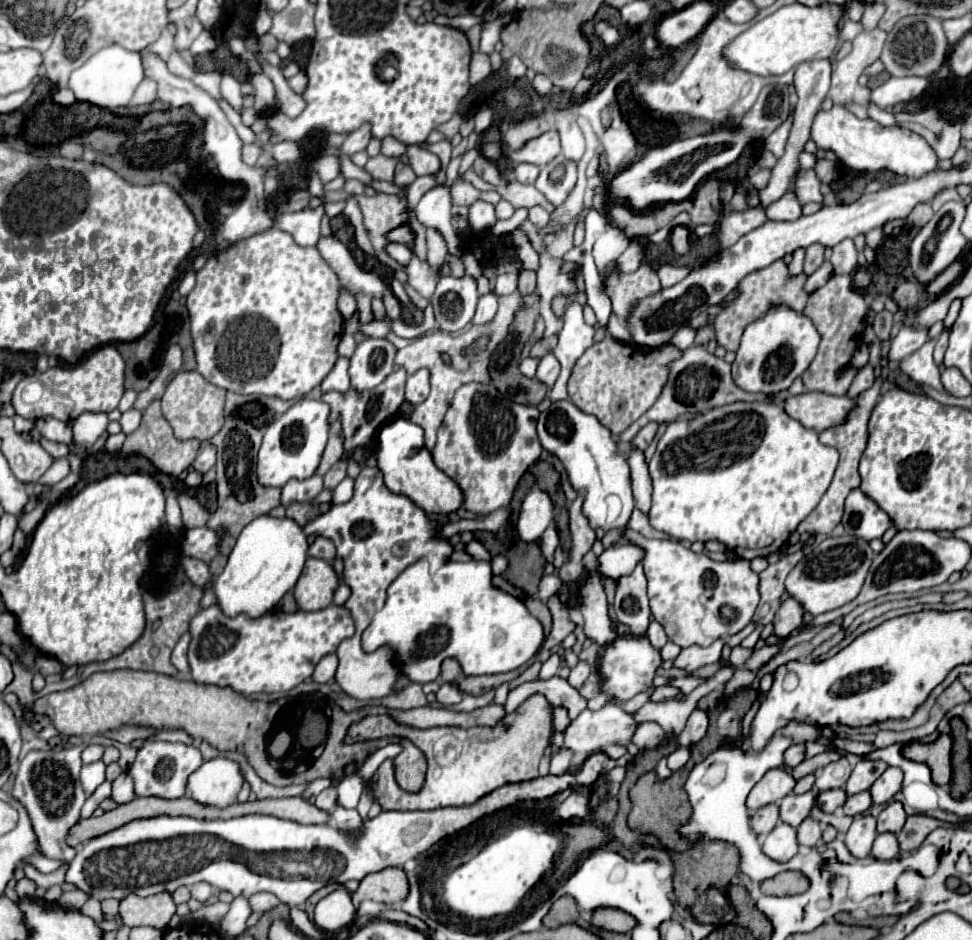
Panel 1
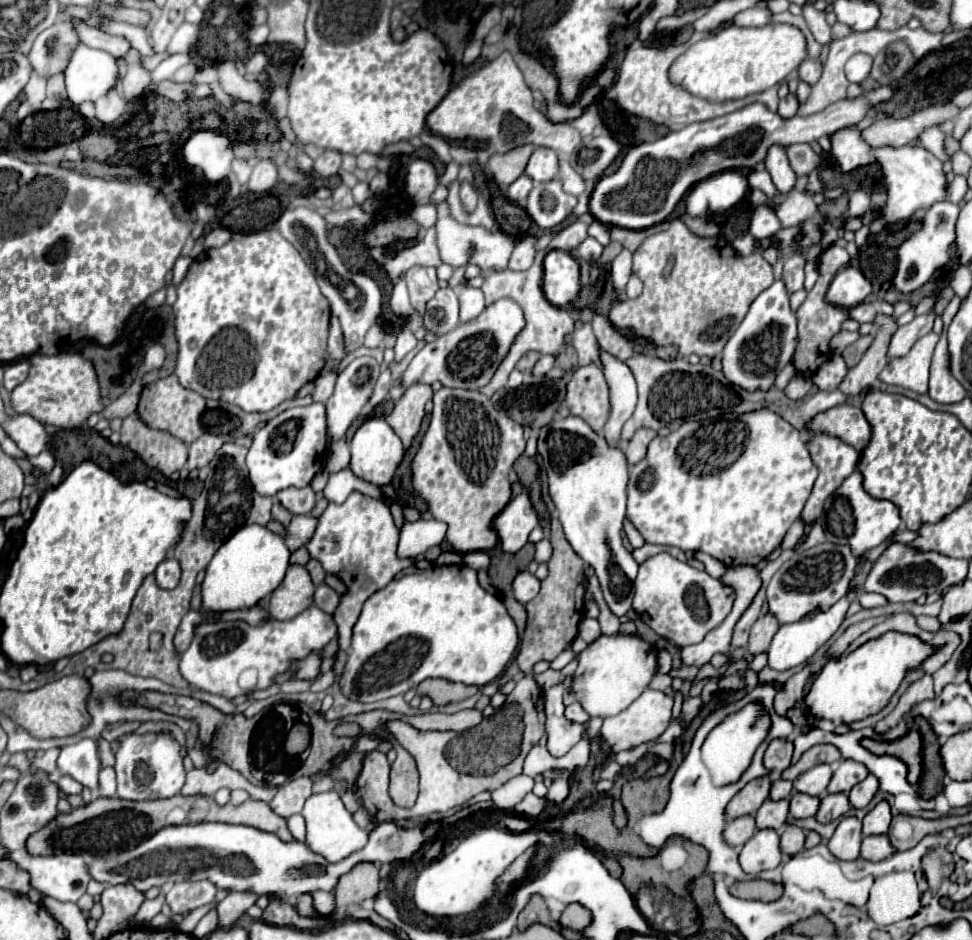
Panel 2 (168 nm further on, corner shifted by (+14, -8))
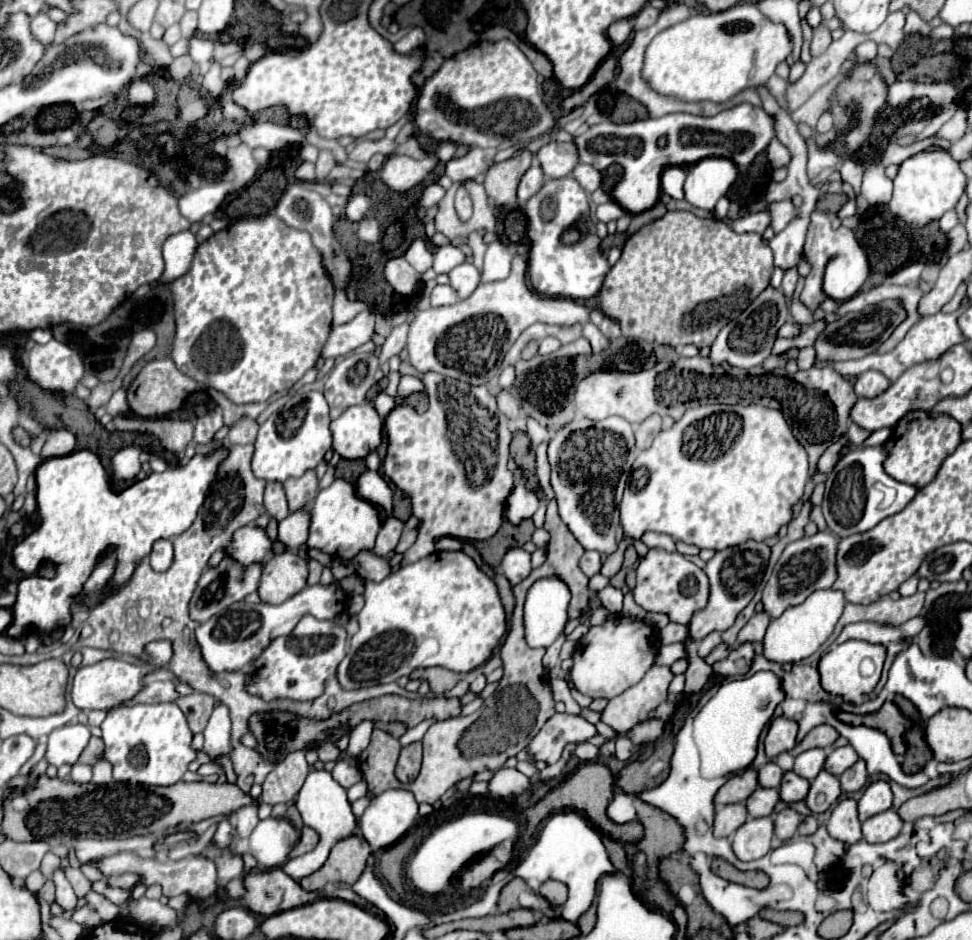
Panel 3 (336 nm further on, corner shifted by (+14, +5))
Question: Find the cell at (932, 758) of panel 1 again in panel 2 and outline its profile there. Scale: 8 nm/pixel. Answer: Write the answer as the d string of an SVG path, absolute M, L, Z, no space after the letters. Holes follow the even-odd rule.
M909 730L903 738L885 742L885 740L873 740L863 738L861 746L865 746L873 754L889 754L907 764L907 780L909 784L917 784L921 776L921 736L917 730Z

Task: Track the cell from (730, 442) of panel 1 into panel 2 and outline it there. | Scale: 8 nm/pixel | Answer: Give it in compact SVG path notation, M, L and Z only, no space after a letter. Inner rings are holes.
M761 408L761 410L749 412L749 414L735 414L733 412L733 414L721 414L717 418L701 420L701 422L683 422L669 436L653 438L649 444L647 456L631 468L629 486L627 486L627 520L641 532L641 536L649 544L669 544L669 546L681 548L683 552L701 550L701 552L707 552L709 556L713 556L715 560L723 562L725 566L741 566L741 564L753 564L755 566L781 544L789 526L801 516L801 510L803 510L803 506L811 494L815 478L817 478L817 466L813 464L813 460L809 456L805 436L797 428L789 426L789 422L785 422L779 414L775 414L771 410Z

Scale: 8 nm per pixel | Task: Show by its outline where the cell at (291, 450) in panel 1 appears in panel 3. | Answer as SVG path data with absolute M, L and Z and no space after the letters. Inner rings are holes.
M321 391L297 393L293 395L281 411L275 411L261 427L255 441L253 453L253 473L263 481L287 481L289 477L301 477L305 471L315 469L325 453L331 449L331 429L329 429L329 405Z

